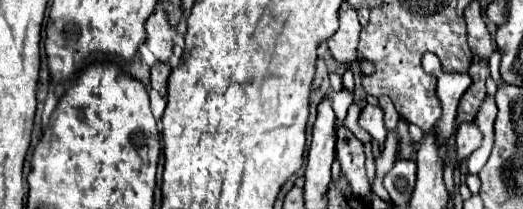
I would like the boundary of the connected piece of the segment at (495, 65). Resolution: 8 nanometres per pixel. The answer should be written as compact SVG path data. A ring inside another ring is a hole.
M498 50L492 54L489 59L489 70L490 76L495 81L497 85L502 82L499 67L500 67L501 55L499 54Z

